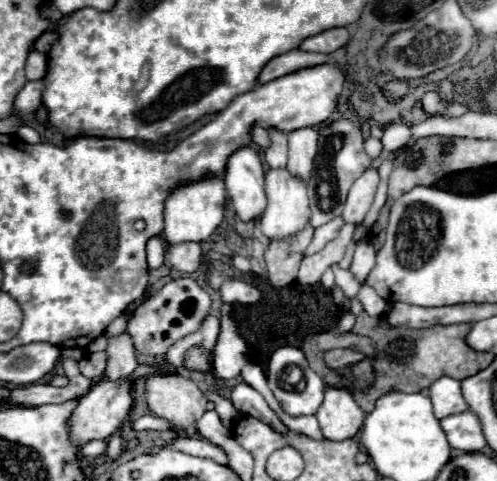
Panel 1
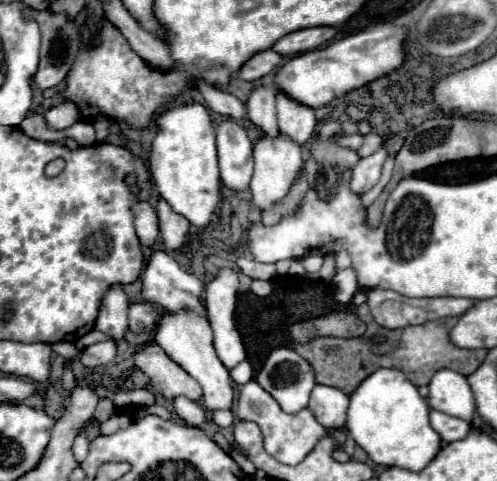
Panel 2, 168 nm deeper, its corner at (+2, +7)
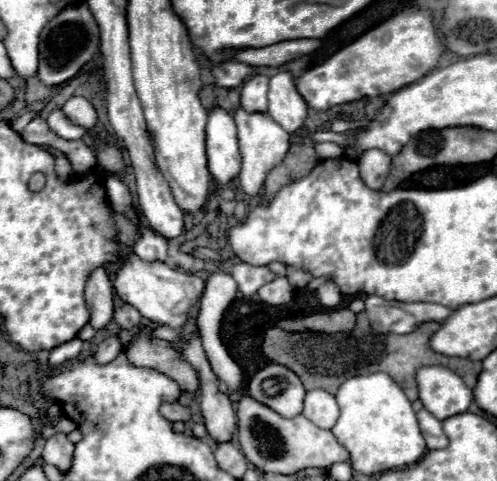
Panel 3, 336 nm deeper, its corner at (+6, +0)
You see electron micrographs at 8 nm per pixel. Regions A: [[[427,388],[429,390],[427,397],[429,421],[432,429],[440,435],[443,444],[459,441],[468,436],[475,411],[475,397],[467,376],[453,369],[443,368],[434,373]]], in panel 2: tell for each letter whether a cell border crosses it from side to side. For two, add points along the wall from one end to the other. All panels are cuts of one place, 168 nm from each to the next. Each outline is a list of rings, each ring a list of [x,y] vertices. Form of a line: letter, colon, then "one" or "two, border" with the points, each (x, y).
A: two, border (429, 408), (435, 408), (453, 416), (458, 416), (470, 423)

